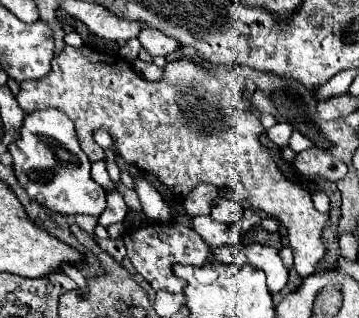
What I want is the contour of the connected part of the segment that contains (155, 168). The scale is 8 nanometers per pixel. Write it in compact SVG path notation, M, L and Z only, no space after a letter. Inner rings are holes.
M65 46L61 54L57 54L51 62L51 72L39 80L21 82L21 90L17 94L17 102L25 112L35 112L43 108L57 108L63 110L75 124L75 134L79 140L81 150L87 154L91 162L103 160L105 152L101 146L93 142L93 130L101 128L107 130L121 150L121 156L127 164L139 168L141 172L155 174L175 196L187 198L187 194L199 184L207 182L217 188L229 188L239 198L251 204L253 210L261 210L265 216L273 216L279 220L289 234L289 244L295 256L295 270L301 278L315 272L315 264L323 258L325 246L321 242L321 232L329 214L321 214L315 210L311 202L311 194L297 184L289 182L281 168L277 166L271 148L259 142L259 136L265 132L263 124L259 122L259 110L251 100L243 94L235 94L227 84L223 84L213 70L203 68L187 58L167 62L163 68L161 80L145 80L139 76L127 60L121 56L101 54L89 46L73 48ZM225 100L233 100L233 104L225 104Z

